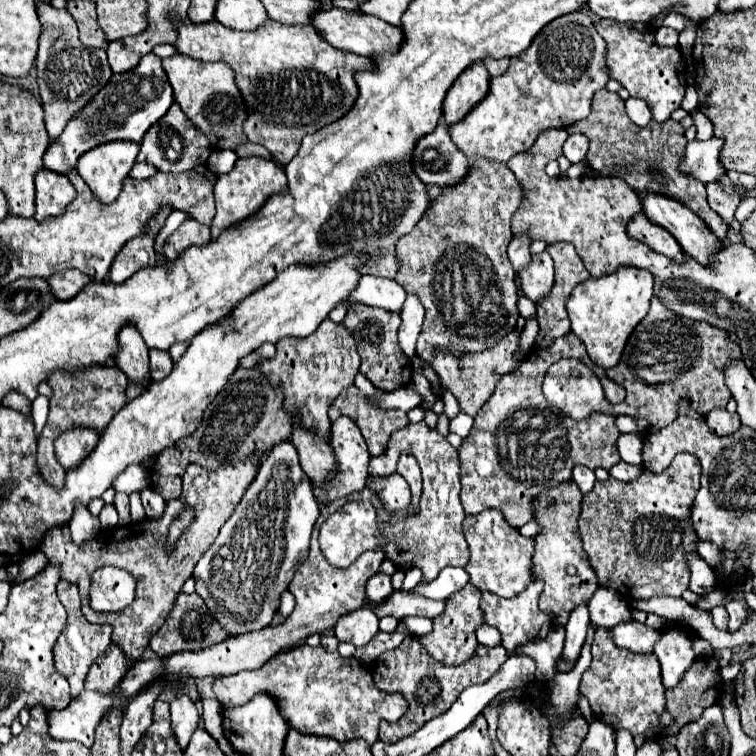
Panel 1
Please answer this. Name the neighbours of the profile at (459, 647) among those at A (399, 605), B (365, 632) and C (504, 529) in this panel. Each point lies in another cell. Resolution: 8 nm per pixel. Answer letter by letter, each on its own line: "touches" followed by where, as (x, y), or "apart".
A: touches (442, 612)
B: apart
C: touches (476, 587)

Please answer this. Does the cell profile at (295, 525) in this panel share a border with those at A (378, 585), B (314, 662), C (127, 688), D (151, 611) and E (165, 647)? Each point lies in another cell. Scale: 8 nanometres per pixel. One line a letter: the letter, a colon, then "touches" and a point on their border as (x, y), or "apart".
A: apart
B: apart
C: touches (309, 547)
D: touches (228, 518)
E: touches (212, 614)

